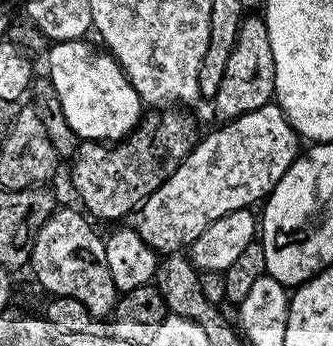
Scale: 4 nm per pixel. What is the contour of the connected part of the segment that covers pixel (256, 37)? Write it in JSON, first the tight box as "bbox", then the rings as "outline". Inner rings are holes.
{"bbox":[214,16,274,119],"outline":[[[245,16],[238,27],[238,39],[234,51],[230,51],[230,60],[226,63],[226,75],[222,87],[218,87],[214,104],[220,119],[241,117],[250,111],[258,111],[273,100],[274,87],[274,51],[270,51],[270,31],[266,31],[263,16]]]}

